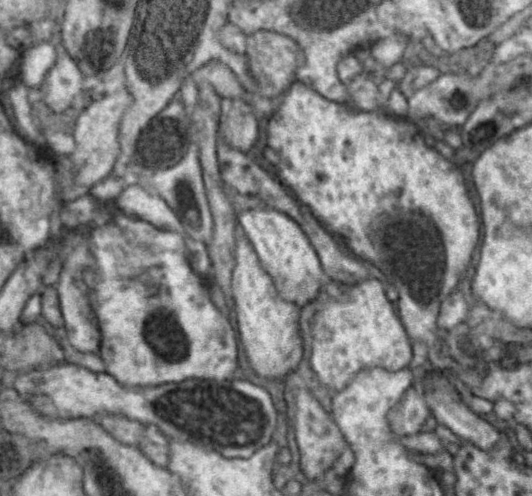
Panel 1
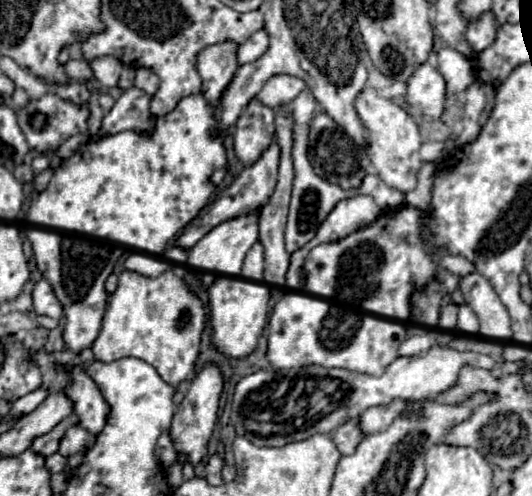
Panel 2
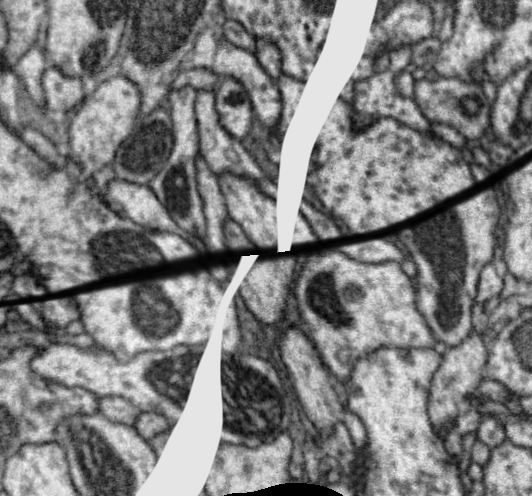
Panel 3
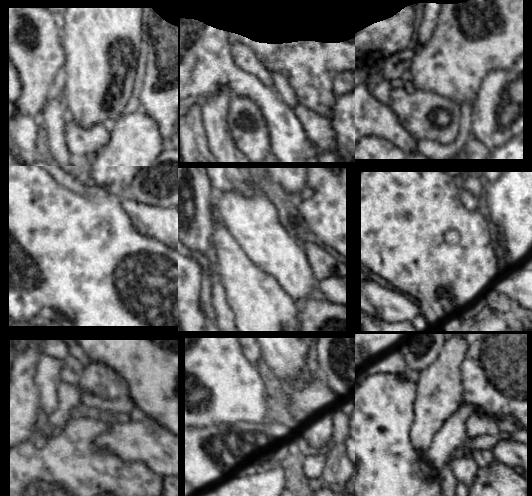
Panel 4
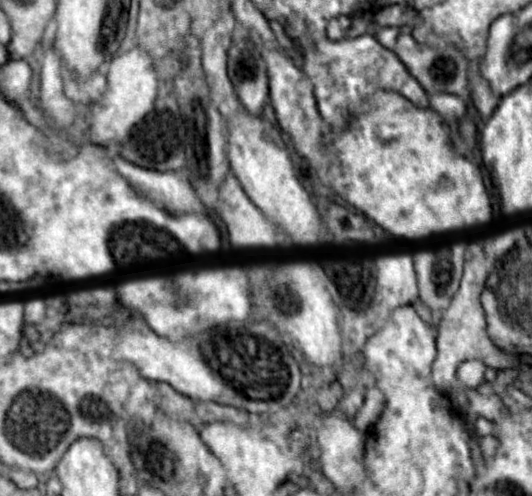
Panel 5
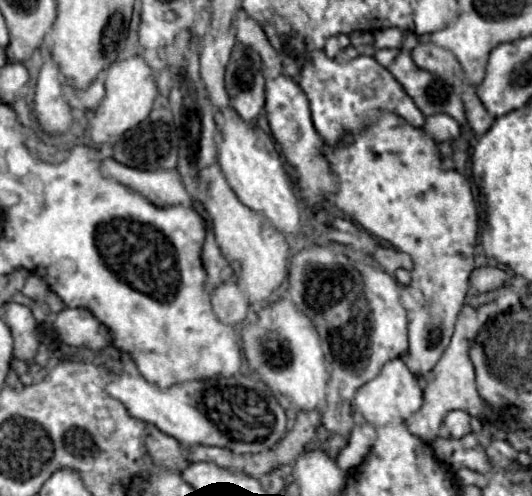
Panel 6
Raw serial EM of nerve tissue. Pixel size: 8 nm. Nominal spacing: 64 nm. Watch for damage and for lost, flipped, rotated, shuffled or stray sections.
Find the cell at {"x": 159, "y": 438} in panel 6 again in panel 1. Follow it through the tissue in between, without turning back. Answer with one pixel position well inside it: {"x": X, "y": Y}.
{"x": 126, "y": 432}

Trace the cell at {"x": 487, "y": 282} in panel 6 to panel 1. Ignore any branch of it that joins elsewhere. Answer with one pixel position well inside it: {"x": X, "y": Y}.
{"x": 455, "y": 309}

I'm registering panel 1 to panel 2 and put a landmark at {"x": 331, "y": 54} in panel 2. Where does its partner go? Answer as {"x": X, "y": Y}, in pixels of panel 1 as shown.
{"x": 162, "y": 48}

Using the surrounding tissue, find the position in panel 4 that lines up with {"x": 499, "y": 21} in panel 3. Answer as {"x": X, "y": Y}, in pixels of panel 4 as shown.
{"x": 474, "y": 30}

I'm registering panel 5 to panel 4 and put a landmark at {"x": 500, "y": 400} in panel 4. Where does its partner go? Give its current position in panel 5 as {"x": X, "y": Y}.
{"x": 520, "y": 333}

